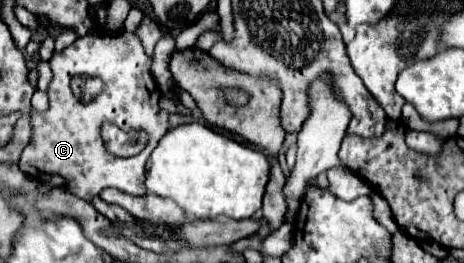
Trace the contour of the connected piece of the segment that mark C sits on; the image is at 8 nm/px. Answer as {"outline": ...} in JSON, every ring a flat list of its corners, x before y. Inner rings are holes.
{"outline":[[90,33,86,37,76,39,70,47,62,49,60,53,56,53,50,59,50,67,54,73,54,79,50,83,48,89,48,97,50,97,50,109,46,113,36,113,32,111,32,131,34,131,34,139,32,143,24,149,18,167,24,173,30,173,30,177,40,177,44,179,44,175,56,175,60,179,56,179,62,187,68,187,70,193,74,193,80,199,90,201,94,195,98,195,102,189,106,187,116,187,124,193,130,195,146,195,146,187,144,187,144,165,150,157,150,153,154,151,154,147,158,145,158,141,162,139,162,135,168,131,168,113,162,111,158,107,158,87,156,81,150,73,150,65,152,59,144,53,144,47,140,43,140,39,134,33],[74,75,88,75,88,77,98,77,102,79,102,91,88,103,82,103,80,99,74,97,72,89,70,89,70,81],[104,121,112,121,116,123,120,129,144,129,148,135,146,147,132,157,114,157,112,153,106,151,102,139,100,139,100,125]]}

